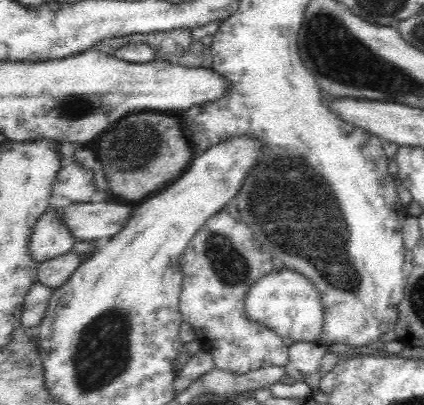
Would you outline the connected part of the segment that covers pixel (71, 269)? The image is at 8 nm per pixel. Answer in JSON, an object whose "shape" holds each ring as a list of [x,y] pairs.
{"shape":[[[69,250],[67,254],[42,262],[38,267],[36,281],[53,290],[59,288],[71,278],[83,260],[83,256]]]}

